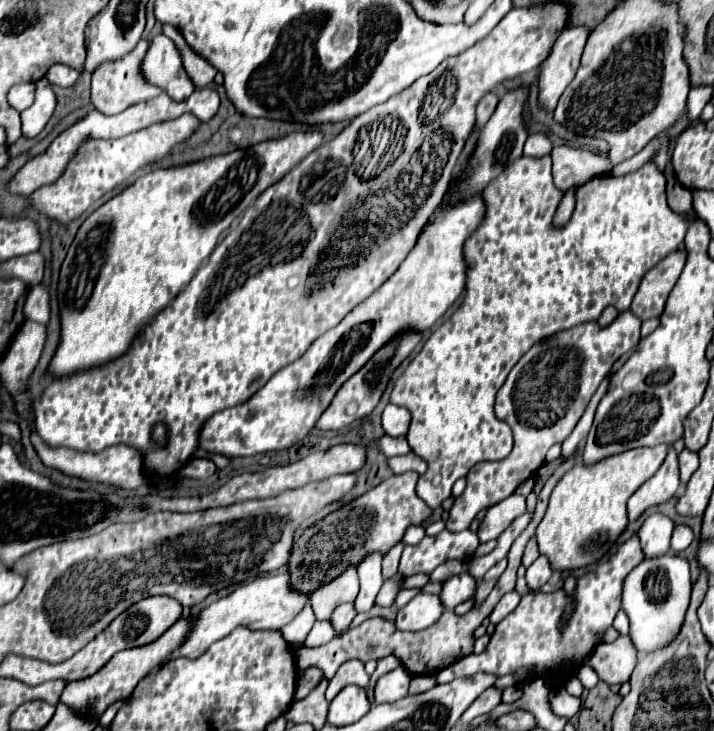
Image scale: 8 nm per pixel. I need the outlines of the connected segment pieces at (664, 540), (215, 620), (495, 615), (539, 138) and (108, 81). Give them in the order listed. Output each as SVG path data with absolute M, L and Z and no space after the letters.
M654 513L644 521L644 525L638 533L644 559L662 557L662 555L670 553L672 529L674 529L674 523L666 515L660 515L660 513Z
M278 573L278 575L270 575L270 577L258 577L248 585L238 587L236 591L232 591L228 597L218 599L216 603L212 603L210 607L206 607L204 611L200 611L200 615L192 621L190 625L190 633L184 637L184 643L172 651L172 655L168 655L164 661L160 661L158 667L164 667L180 657L186 659L196 659L200 657L214 641L226 637L228 633L232 633L238 625L248 627L252 631L266 631L266 629L280 629L286 623L290 623L304 605L310 603L308 595L296 593L288 587L288 573Z
M510 591L510 593L506 593L500 601L498 601L498 605L494 607L494 611L492 611L492 615L490 615L490 623L500 623L508 613L512 613L516 607L518 607L518 603L520 603L520 595L516 593L516 591Z
M544 133L530 135L524 145L523 155L528 157L544 157L552 151L552 143Z
M140 39L138 45L128 53L126 57L120 57L116 61L104 61L104 65L98 65L92 73L92 105L104 113L104 115L116 115L128 107L130 101L146 101L162 93L158 87L152 87L144 81L140 75L140 63L148 51L148 41Z

